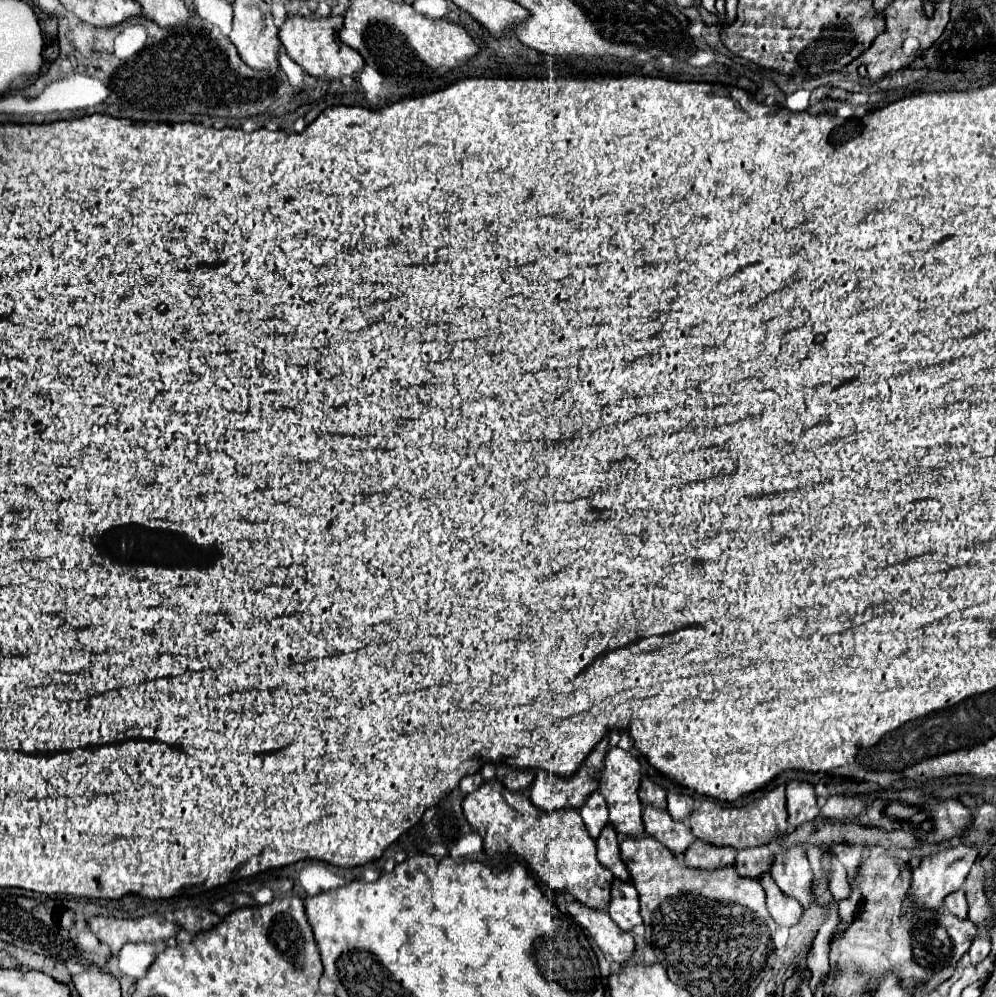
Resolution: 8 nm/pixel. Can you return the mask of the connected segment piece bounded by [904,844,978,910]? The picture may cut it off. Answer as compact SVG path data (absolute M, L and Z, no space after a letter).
M956 844L956 846L948 846L932 856L926 856L920 860L918 868L914 870L912 874L912 888L910 888L910 900L904 902L904 910L908 906L912 906L912 902L920 904L920 908L938 908L942 906L942 900L946 894L958 890L968 872L970 872L970 866L974 864L974 860L978 858L978 848L972 844L972 846L966 846L966 844Z

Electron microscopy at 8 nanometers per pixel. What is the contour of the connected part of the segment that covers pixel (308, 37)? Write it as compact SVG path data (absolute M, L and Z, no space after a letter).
M288 16L286 22L280 28L280 40L288 52L288 56L300 64L310 76L314 78L330 78L330 80L342 80L344 76L356 78L358 72L366 66L364 58L348 48L346 44L342 44L338 40L338 30L342 28L344 20L340 16L328 16L322 20L308 20L308 18L296 18L296 16Z

